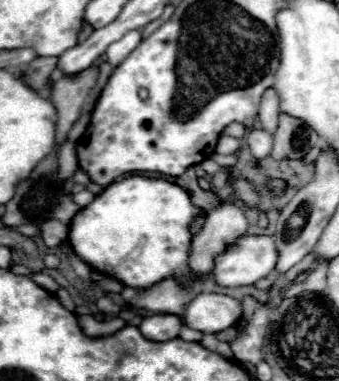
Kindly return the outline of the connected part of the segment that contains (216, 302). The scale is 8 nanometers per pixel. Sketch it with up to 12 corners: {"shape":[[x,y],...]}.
{"shape":[[197,293],[183,311],[201,333],[229,329],[241,303],[221,293]]}

